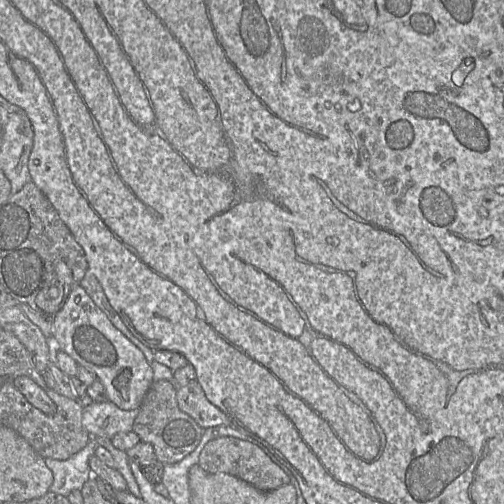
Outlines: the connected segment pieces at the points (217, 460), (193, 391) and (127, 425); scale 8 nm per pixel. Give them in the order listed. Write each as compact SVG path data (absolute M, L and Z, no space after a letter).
M232 436L210 440L203 448L198 464L209 473L226 473L238 477L260 491L273 491L290 484L288 475L257 445Z
M197 379L185 386L177 387L176 395L179 408L202 428L231 425L228 416L206 398Z
M93 402L83 408L82 423L92 437L112 439L121 432L133 431L139 409L121 410L113 402Z

